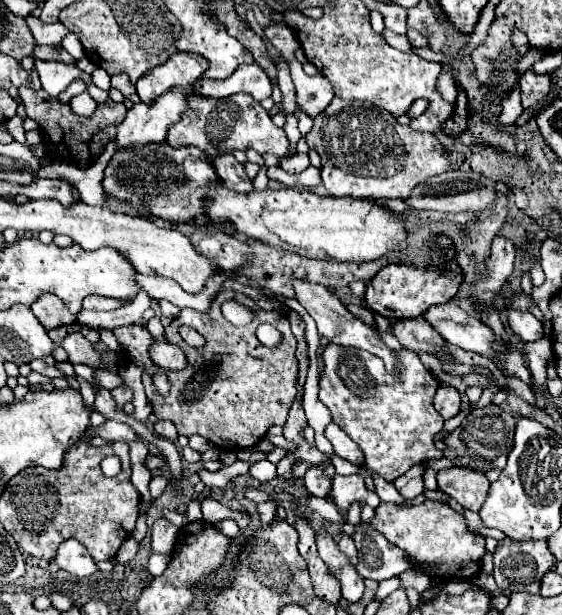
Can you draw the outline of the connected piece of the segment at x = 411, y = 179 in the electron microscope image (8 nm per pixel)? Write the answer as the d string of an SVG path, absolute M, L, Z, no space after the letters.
M335 97L331 105L315 117L313 129L307 133L305 141L321 155L323 187L335 197L405 199L421 181L453 167L435 135L403 127L391 113L361 101L343 101Z

